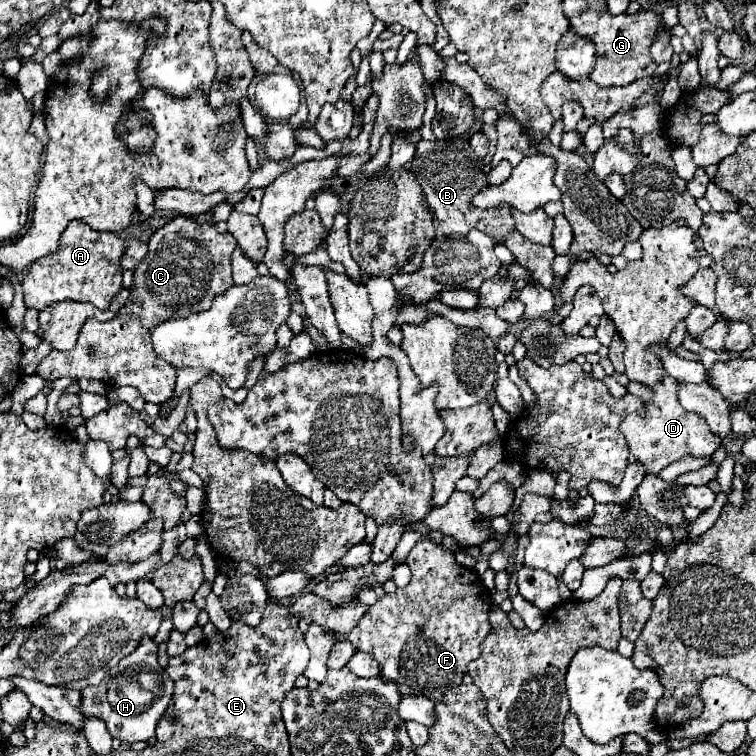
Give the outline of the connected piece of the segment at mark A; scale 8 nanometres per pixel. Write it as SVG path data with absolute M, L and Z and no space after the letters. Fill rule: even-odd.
M73 220L67 230L61 234L59 250L43 256L41 260L33 262L33 266L23 274L23 300L27 308L43 310L53 302L61 300L79 300L97 306L99 310L107 310L111 298L121 288L121 268L119 258L123 254L123 240L113 232L97 232L91 230L89 224L81 220ZM81 282L81 288L79 288Z

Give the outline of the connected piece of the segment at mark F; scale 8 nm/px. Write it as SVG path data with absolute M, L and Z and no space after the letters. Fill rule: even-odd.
M423 540L413 546L407 556L407 566L411 568L413 576L411 582L405 588L397 588L397 594L393 594L391 600L387 594L379 598L377 604L363 614L359 624L347 636L337 634L335 640L347 638L357 650L373 654L381 666L381 678L397 684L399 694L425 696L437 702L449 688L461 684L463 676L467 674L467 664L477 660L479 644L491 632L491 624L487 620L491 596L477 572L463 568L451 550L445 550L431 540Z

